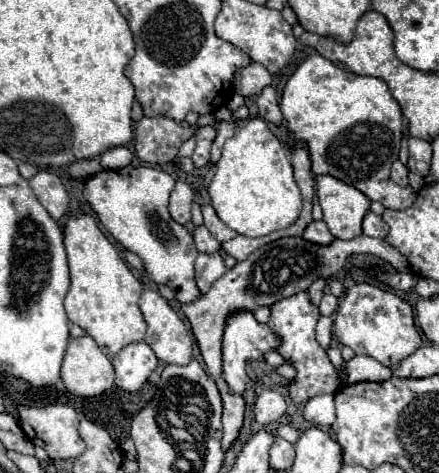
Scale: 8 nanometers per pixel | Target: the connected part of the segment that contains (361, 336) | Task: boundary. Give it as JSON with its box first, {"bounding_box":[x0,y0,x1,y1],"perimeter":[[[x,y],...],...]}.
{"bounding_box":[333,282,421,370],"perimeter":[[[365,282],[349,288],[345,298],[339,302],[333,320],[333,334],[343,346],[353,348],[355,354],[371,356],[391,370],[395,370],[401,360],[421,346],[421,336],[415,328],[411,306],[393,292]]]}

